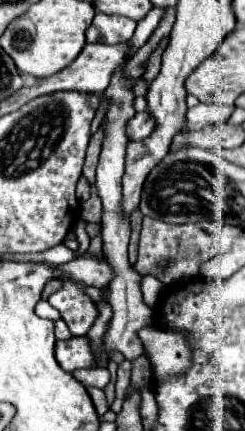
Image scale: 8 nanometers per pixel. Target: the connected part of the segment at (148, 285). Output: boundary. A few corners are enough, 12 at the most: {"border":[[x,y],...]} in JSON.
{"border":[[155,276],[141,278],[143,302],[155,306],[161,284]]}

